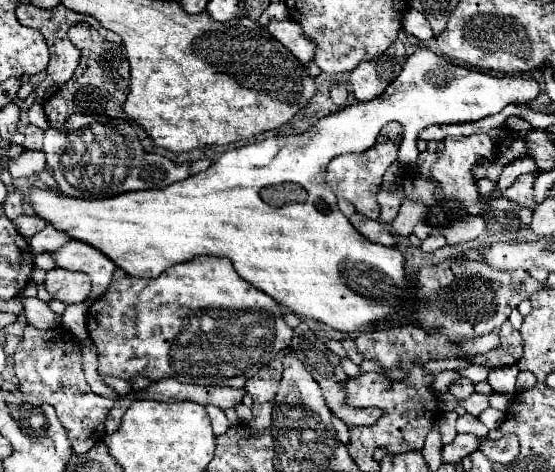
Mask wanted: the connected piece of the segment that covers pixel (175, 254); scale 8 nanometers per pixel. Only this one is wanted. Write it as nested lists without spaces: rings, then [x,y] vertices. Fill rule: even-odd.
[[[421,44],[419,50],[407,58],[401,74],[375,100],[357,102],[337,110],[335,114],[329,114],[313,124],[303,134],[277,136],[233,148],[217,158],[205,172],[175,182],[165,190],[135,190],[107,200],[77,200],[57,196],[51,190],[33,190],[29,198],[41,218],[61,228],[63,232],[69,232],[71,238],[97,246],[131,276],[157,278],[167,268],[191,262],[201,256],[225,256],[233,262],[241,278],[269,294],[281,308],[351,334],[391,318],[397,314],[399,306],[405,304],[399,296],[391,298],[391,292],[407,288],[405,256],[397,248],[369,242],[353,228],[349,218],[337,208],[337,196],[325,182],[329,162],[339,154],[365,152],[375,144],[379,128],[395,120],[403,124],[404,128],[398,161],[404,166],[413,166],[419,155],[417,138],[423,128],[433,124],[477,122],[491,114],[499,114],[507,104],[527,104],[537,94],[539,84],[535,80],[495,78],[489,74],[473,72],[449,64],[445,58]],[[321,204],[325,204],[325,210],[319,208]]]

